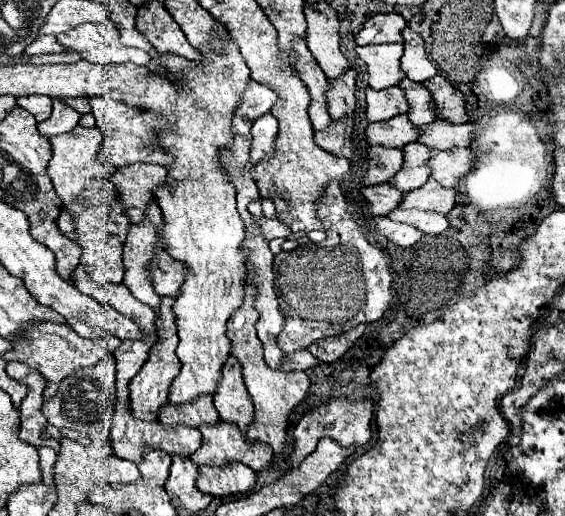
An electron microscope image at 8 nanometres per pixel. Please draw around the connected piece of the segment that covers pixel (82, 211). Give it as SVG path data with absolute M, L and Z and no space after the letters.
M76 127L68 133L56 135L50 139L52 143L52 159L48 167L48 175L54 183L58 197L62 199L64 211L72 215L76 227L76 243L82 247L80 265L86 267L88 275L98 281L98 285L125 285L124 263L122 263L122 247L128 235L130 219L124 215L122 203L112 187L106 187L106 179L116 171L112 165L104 165L96 161L100 151L102 133L92 127Z

